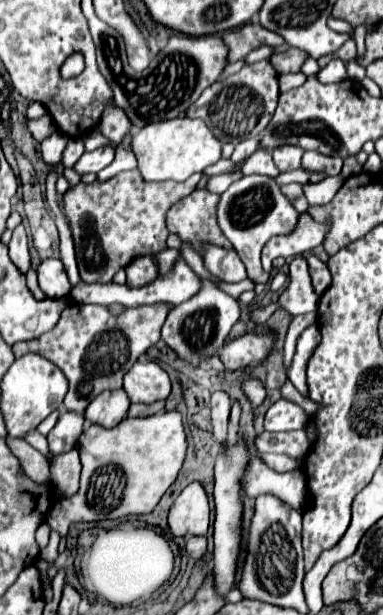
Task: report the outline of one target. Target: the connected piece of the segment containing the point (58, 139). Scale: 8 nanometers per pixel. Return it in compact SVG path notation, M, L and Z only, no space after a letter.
M55 132L49 138L45 138L40 144L43 162L49 166L59 166L63 160L63 150L65 150L67 142L69 142L69 136L65 136L61 132Z

